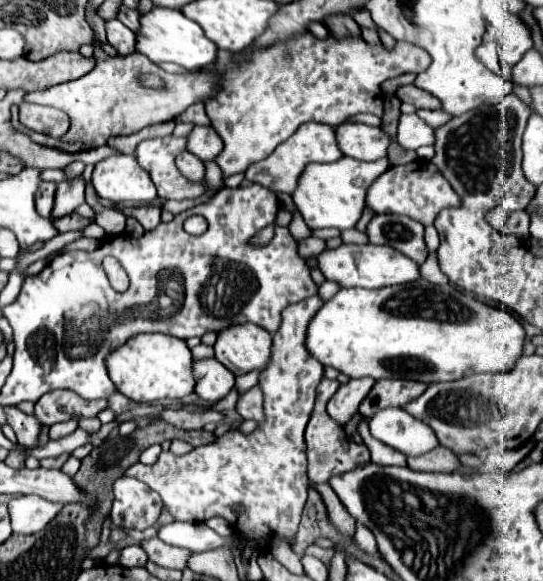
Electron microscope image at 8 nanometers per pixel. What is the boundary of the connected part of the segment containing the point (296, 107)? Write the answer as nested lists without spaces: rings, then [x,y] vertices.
[[[311,32],[291,38],[287,42],[273,44],[257,52],[257,56],[253,56],[249,64],[247,62],[241,66],[229,64],[233,62],[233,56],[235,56],[233,52],[219,50],[217,62],[213,66],[221,72],[225,72],[227,68],[227,72],[223,74],[225,82],[221,82],[219,94],[211,98],[209,102],[205,102],[207,116],[211,118],[213,128],[219,132],[225,144],[223,152],[215,160],[219,168],[223,170],[225,178],[237,172],[245,172],[249,164],[259,162],[265,156],[269,156],[281,142],[293,136],[293,132],[305,122],[321,122],[329,126],[339,126],[345,122],[345,118],[361,114],[361,112],[369,112],[381,118],[383,116],[383,98],[379,90],[381,78],[395,78],[405,72],[419,74],[431,64],[429,54],[409,42],[397,42],[393,50],[385,50],[383,44],[371,46],[363,38],[335,40],[329,36],[327,40],[317,40]]]

